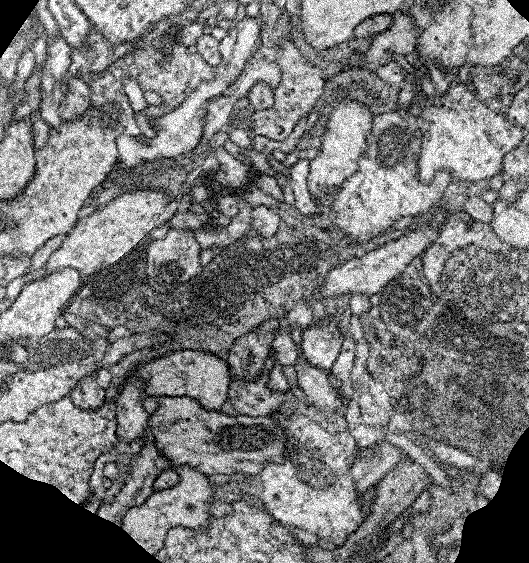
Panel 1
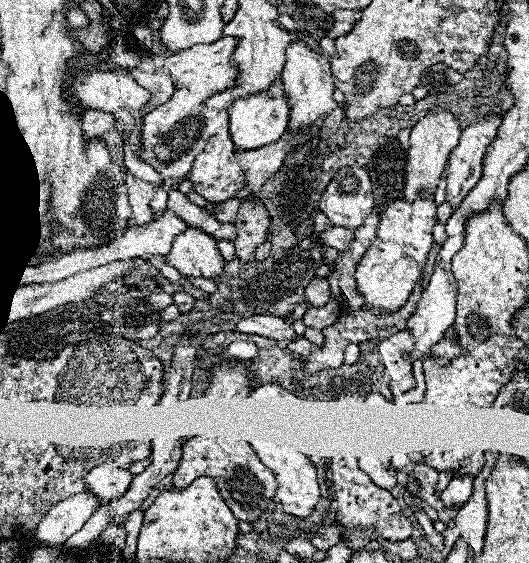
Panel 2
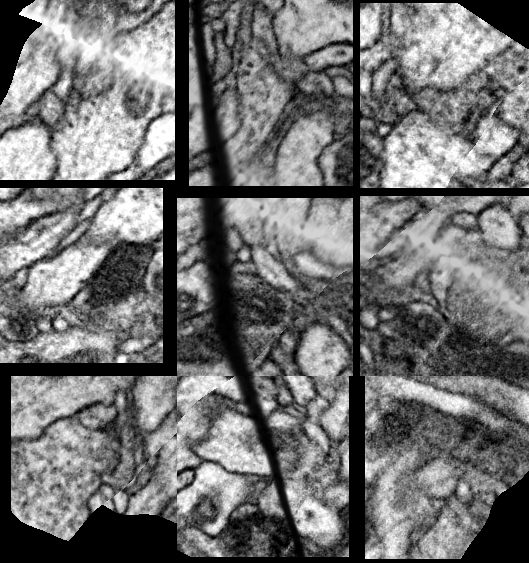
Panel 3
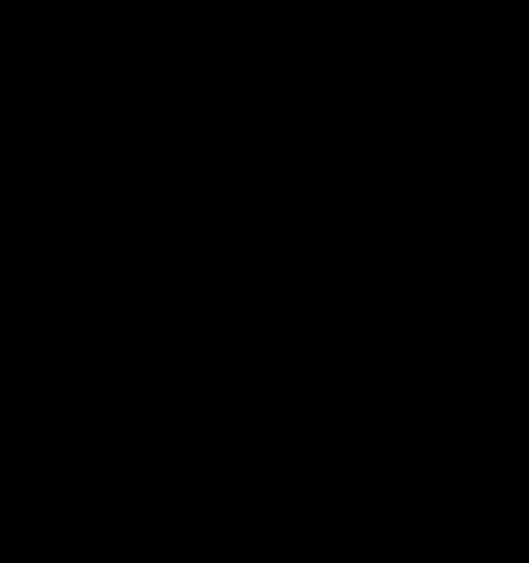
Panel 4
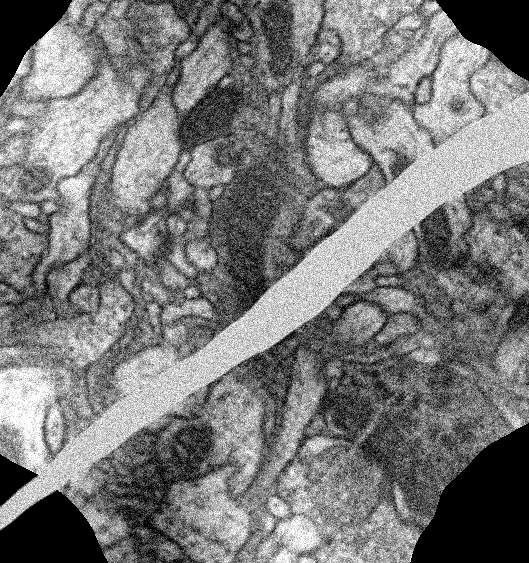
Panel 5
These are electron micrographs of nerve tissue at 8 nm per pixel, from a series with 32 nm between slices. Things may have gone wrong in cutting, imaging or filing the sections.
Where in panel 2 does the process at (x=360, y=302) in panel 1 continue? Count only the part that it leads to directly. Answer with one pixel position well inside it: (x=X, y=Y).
(x=185, y=302)

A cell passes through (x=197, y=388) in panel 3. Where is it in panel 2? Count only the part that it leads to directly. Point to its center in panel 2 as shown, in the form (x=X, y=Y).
(x=257, y=121)

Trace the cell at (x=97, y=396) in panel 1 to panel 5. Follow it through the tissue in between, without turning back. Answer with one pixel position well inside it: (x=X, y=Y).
(x=327, y=47)

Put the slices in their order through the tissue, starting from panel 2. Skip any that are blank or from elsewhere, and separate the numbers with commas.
2, 3, 5, 1

